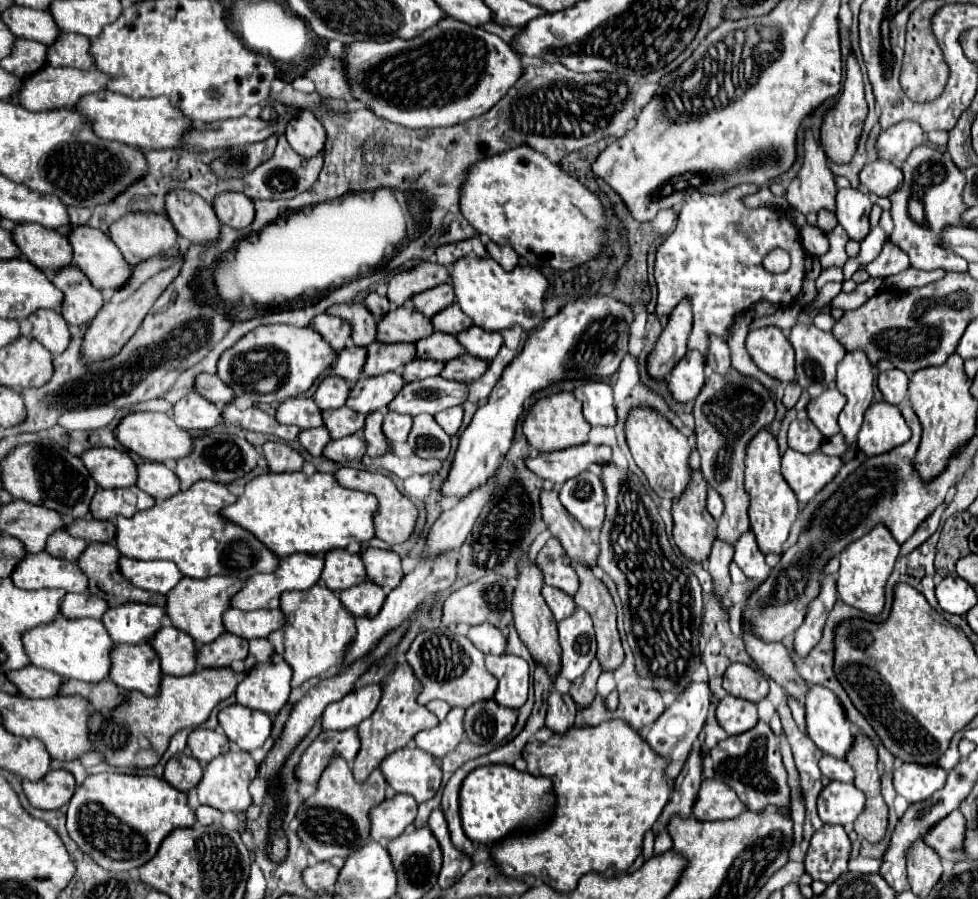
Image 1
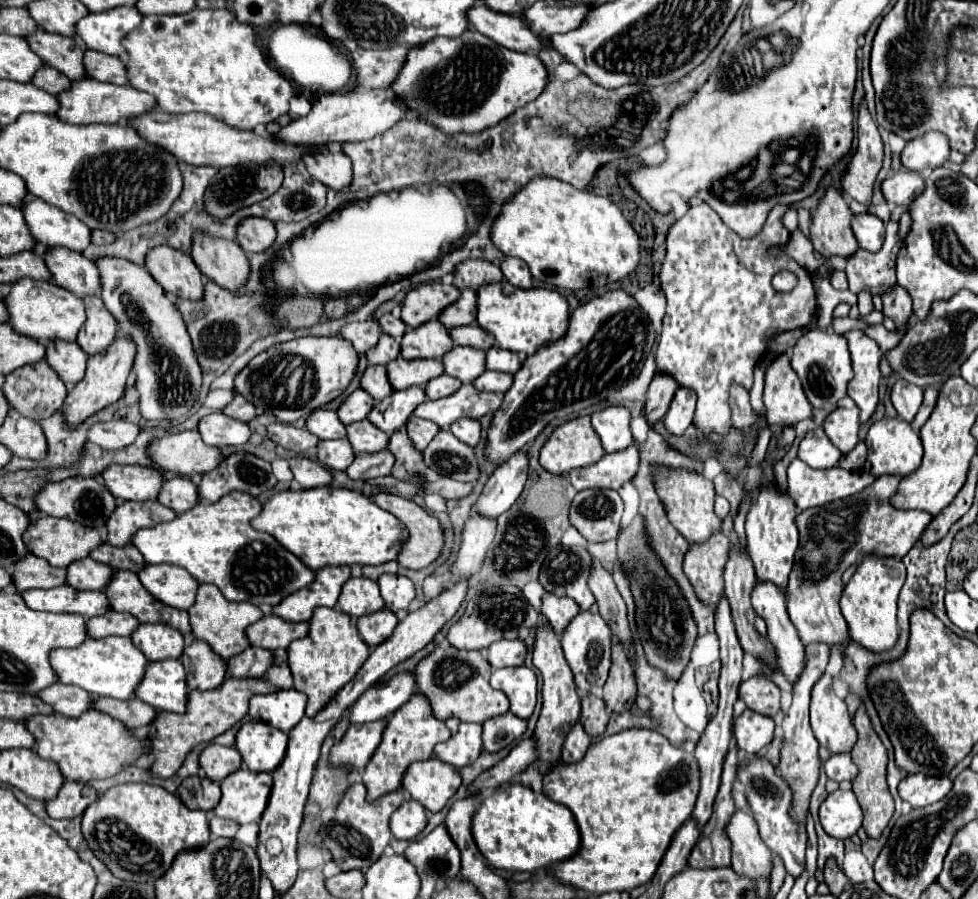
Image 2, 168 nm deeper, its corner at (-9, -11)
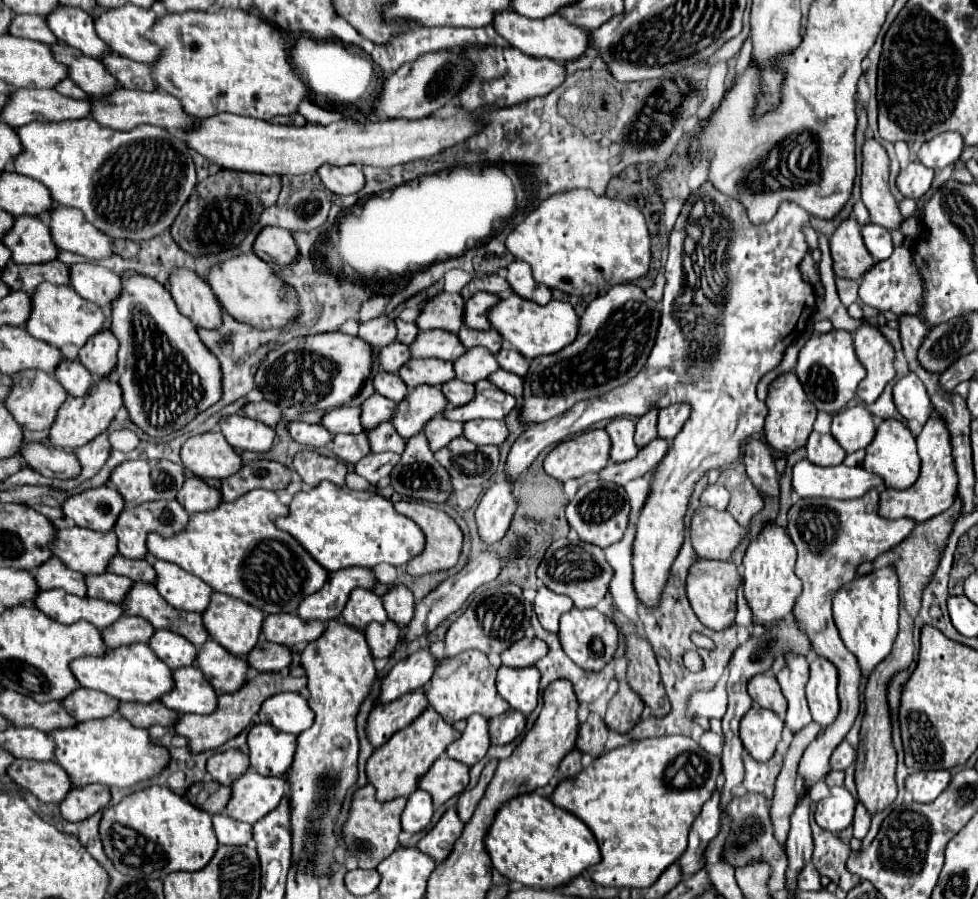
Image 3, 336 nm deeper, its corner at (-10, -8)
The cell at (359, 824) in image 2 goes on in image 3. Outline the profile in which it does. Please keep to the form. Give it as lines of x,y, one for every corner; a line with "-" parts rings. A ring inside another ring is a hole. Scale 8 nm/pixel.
368,783
366,787
358,789
350,807
348,821
344,825
344,845
358,859
358,867
362,869
376,869
382,859
392,855
398,847
398,835
402,831
400,827
400,815
406,807
406,797
398,797
388,803
376,801
376,789

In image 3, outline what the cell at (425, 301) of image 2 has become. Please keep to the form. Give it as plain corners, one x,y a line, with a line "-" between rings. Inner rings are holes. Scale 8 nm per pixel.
440,293
436,295
420,313
416,319
418,329
430,331
430,329
444,329
458,333
464,325
464,299
460,295

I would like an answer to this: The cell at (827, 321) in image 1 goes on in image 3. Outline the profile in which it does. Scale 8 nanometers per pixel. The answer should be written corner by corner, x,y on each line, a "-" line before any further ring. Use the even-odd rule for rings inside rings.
862,319
862,325
854,331
854,347
860,363
868,371
868,375
858,385
858,397
870,405
880,397
886,383
896,375
896,351
882,335
880,327
868,319

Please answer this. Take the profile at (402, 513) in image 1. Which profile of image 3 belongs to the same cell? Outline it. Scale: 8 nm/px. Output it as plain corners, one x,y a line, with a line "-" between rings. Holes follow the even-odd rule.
400,501
394,505
398,513
410,517
414,523
418,523
418,527
424,531
426,535
426,549
406,565
406,571
414,577
420,575
428,575
428,573
436,573
436,571
448,571
458,563
458,557
462,553
462,531
460,527
454,523
454,519
450,515
446,515
440,509
428,507
424,503
408,503
408,501

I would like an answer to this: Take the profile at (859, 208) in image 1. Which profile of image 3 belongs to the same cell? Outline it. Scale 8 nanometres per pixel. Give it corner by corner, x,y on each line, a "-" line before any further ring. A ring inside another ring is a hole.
874,223
864,225
862,227
862,237
864,237
864,243
866,243
868,251
872,253
872,257
876,261
884,261
886,257
892,255
892,251
894,251
892,237
880,225
874,225

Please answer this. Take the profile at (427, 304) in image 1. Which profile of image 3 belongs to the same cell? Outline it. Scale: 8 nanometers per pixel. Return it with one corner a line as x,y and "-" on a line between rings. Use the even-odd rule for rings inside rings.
476,293
474,297
470,297
470,301
466,301
466,321
464,321
464,325
470,327
470,329
488,331
490,329
488,311
498,301
500,301
500,297
490,295
490,293

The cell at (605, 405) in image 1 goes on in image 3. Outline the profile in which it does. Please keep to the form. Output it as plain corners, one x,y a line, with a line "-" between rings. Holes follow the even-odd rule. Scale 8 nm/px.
622,417
618,421
610,421
606,425
606,433
610,435
610,441
612,441
610,461
622,463
636,457
638,449
634,445
634,423
630,419

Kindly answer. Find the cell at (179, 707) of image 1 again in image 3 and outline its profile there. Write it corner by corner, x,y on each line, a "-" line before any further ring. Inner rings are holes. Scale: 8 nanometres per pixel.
258,673
240,691
220,695
218,709
214,711
214,715
212,713
210,715
182,715
180,721
176,723
176,733
190,739
188,747
194,753
216,749
216,747
224,745
226,741
234,739
246,727
250,727
254,715
260,711
262,703
268,697
282,693
282,691
300,691
302,687
306,687
306,683
308,683
306,677
292,677
292,675
282,675
282,673

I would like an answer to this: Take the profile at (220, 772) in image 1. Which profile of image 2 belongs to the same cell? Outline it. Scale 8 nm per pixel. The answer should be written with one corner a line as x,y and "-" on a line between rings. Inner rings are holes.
239,768
221,782
221,800
211,810
219,818
235,820
237,824
259,822
271,792
271,774

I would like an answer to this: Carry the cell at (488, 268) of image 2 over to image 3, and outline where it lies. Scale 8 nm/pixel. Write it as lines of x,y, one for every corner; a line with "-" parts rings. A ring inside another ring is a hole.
490,275
490,277
484,277
484,279
474,277
474,279
462,289
462,297
464,297
464,299
470,299
470,297
472,297
474,293
478,293
478,291
486,291
486,293
494,293
494,295
504,297
504,295
508,295
512,289
510,289
508,281
506,281
504,277
500,277
500,275

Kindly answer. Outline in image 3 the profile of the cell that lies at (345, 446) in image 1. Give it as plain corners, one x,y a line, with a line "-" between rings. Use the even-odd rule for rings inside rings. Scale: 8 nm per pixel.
370,453
356,463
356,473
376,485
380,479
388,477
392,467
400,461
398,453

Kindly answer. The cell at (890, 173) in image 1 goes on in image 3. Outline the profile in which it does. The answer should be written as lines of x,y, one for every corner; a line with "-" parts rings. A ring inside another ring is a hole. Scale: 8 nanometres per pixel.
916,161
900,171
896,183
898,183
898,189
904,197
920,199
924,193
928,193
932,179
934,179
934,169
928,169

